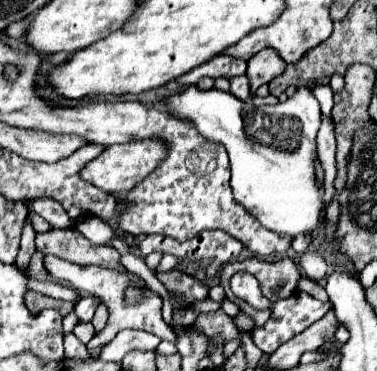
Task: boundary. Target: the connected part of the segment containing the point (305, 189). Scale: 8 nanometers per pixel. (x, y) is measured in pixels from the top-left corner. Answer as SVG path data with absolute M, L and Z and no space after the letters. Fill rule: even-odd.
M192 85L184 93L168 97L166 105L172 115L192 121L206 139L226 147L234 197L266 229L292 237L298 233L312 233L314 247L328 247L324 223L320 223L324 185L316 171L320 105L308 87L300 87L284 103L254 107L250 101L238 101L230 93L218 89L200 91ZM268 133L282 133L282 137L268 137Z

